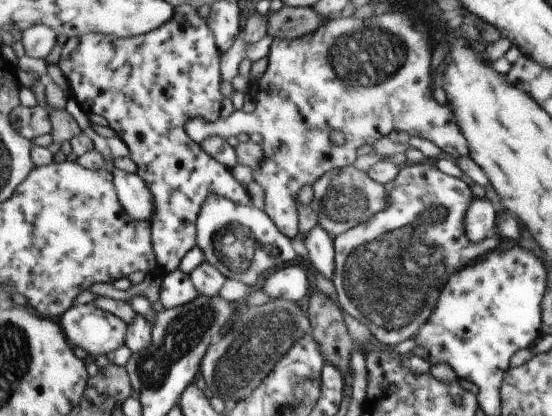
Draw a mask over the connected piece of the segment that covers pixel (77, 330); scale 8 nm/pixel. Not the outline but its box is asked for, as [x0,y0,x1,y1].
[59,302,128,358]

